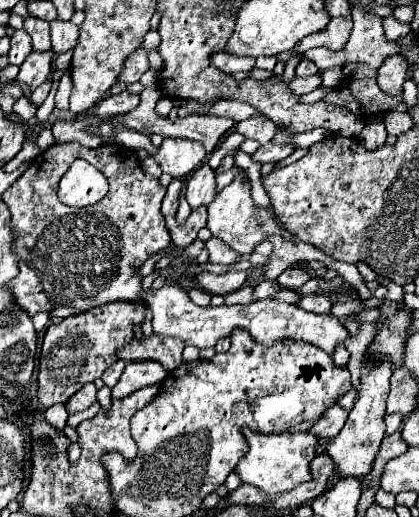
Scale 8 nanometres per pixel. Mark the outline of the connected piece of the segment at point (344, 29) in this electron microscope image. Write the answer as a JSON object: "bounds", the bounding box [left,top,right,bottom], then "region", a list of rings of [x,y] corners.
{"bounds":[277,16,353,62],"region":[[[345,16],[345,18],[333,18],[331,24],[319,32],[319,34],[311,34],[307,36],[295,50],[291,52],[281,52],[277,55],[279,61],[286,62],[293,54],[307,52],[315,46],[325,46],[329,50],[343,50],[343,46],[347,44],[349,40],[349,34],[351,34],[351,28],[353,28],[353,18],[351,16]]]}

